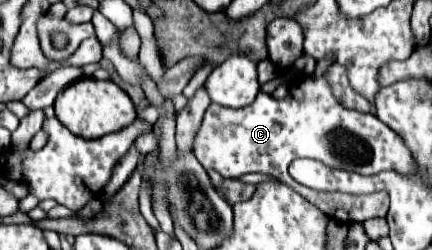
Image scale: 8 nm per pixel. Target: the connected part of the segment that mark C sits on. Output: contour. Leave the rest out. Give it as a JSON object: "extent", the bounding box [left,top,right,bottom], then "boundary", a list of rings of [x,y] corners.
{"extent":[194,76,416,224],"boundary":[[[306,76],[290,84],[286,98],[280,100],[260,92],[250,106],[238,110],[210,104],[196,134],[194,156],[206,170],[216,168],[216,172],[224,178],[240,178],[246,172],[262,172],[276,176],[278,180],[282,176],[284,184],[294,188],[308,202],[316,204],[330,218],[346,224],[386,216],[388,194],[310,190],[288,174],[288,166],[296,158],[312,158],[330,168],[342,168],[360,176],[372,176],[382,170],[396,170],[400,174],[416,170],[416,162],[404,142],[374,114],[344,108],[332,94],[332,86],[326,76]]]}

